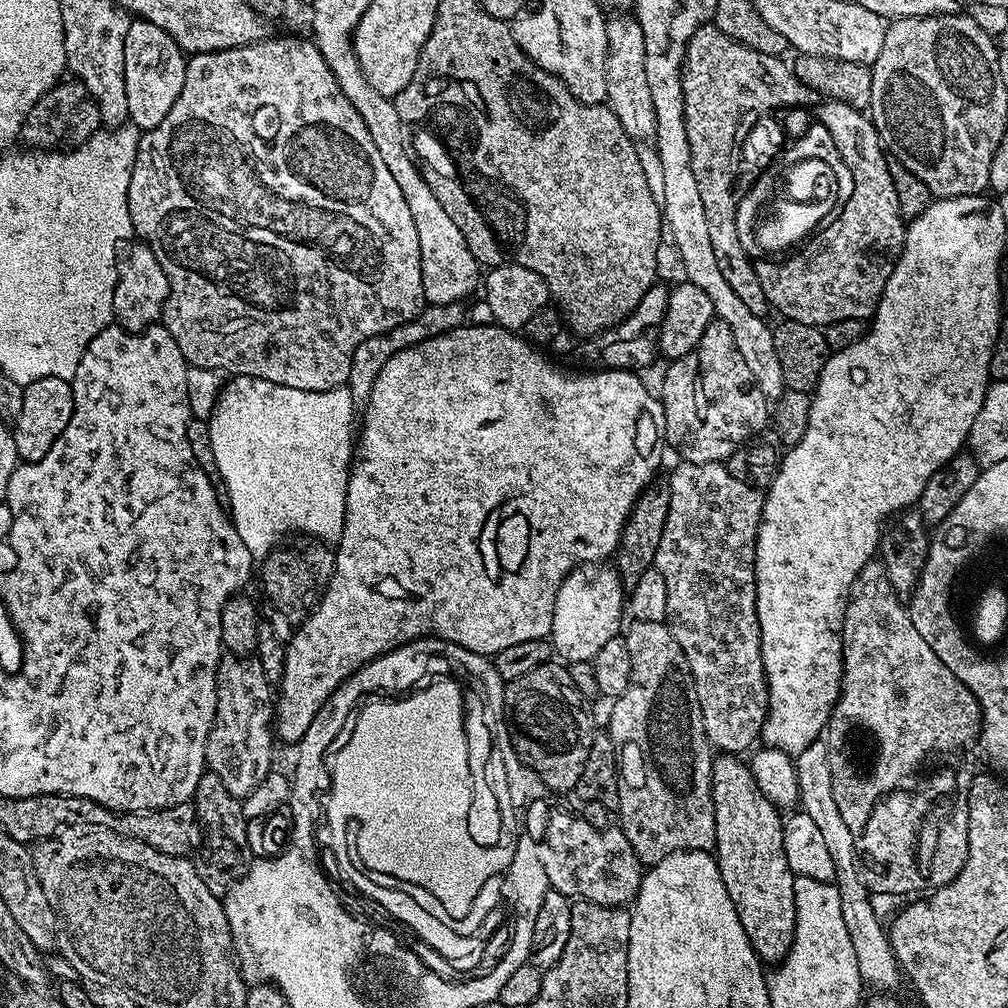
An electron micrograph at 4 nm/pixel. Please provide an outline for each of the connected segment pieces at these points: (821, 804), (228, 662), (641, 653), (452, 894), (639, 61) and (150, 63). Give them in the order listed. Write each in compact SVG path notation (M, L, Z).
M817 742L809 748L803 748L795 757L796 777L800 791L798 804L803 812L814 818L814 823L818 826L819 833L822 834L823 841L826 842L830 852L835 868L834 883L838 894L841 895L842 916L853 942L859 979L865 980L872 990L892 990L900 978L902 980L902 972L892 952L885 925L880 925L880 920L872 909L871 898L873 897L870 895L869 885L860 881L860 873L856 870L856 837L853 829L848 828L842 816L838 814L838 804L834 802L830 775L828 775L828 768L825 767L827 758L828 746L824 742Z
M221 655L216 668L216 718L208 735L208 750L204 754L207 771L222 780L230 794L237 798L248 796L273 771L272 740L274 732L270 725L274 720L274 688L263 674L259 661L252 656Z
M632 622L627 625L624 641L630 650L630 682L626 690L620 696L615 697L612 708L612 717L608 720L606 731L618 746L619 779L620 779L620 805L618 809L618 827L628 840L628 847L634 850L634 854L640 860L641 865L651 866L658 863L675 852L703 852L711 849L716 843L716 827L714 826L714 806L712 805L712 761L714 749L708 743L706 730L702 722L702 714L696 697L696 683L692 681L692 671L686 662L686 654L682 654L682 646L674 638L674 634L668 629L667 623L658 622Z
M440 684L437 688L432 688L425 695L420 695L414 700L408 700L407 703L399 704L398 702L382 703L370 702L368 706L359 709L358 718L355 719L354 730L348 733L349 742L347 747L336 755L334 761L326 764L326 780L336 780L336 808L338 810L338 818L340 820L349 820L352 824L358 826L360 837L358 838L358 850L362 850L364 862L380 872L390 872L396 874L400 878L406 878L406 888L412 890L412 886L420 886L420 890L416 888L416 894L410 894L412 900L416 900L416 904L424 906L424 908L434 908L440 912L442 916L442 908L446 910L448 916L462 916L462 912L466 910L474 910L474 896L482 896L484 888L490 884L492 892L502 892L508 884L508 876L512 872L512 866L516 860L510 860L504 852L498 850L484 850L480 846L476 846L474 842L468 840L468 832L466 832L466 824L470 822L468 816L468 776L470 769L468 764L464 764L464 744L460 744L460 732L465 724L465 697L462 695L461 686L453 686L450 684Z
M616 14L605 23L608 57L608 99L609 108L622 122L622 130L636 142L648 142L656 135L654 98L650 98L650 85L646 82L646 42L642 38L642 26L635 15Z
M139 18L129 23L124 43L124 82L128 120L137 129L158 126L158 122L170 114L170 106L174 106L178 94L182 94L185 63L185 53L173 42L170 34L166 34L166 30Z

